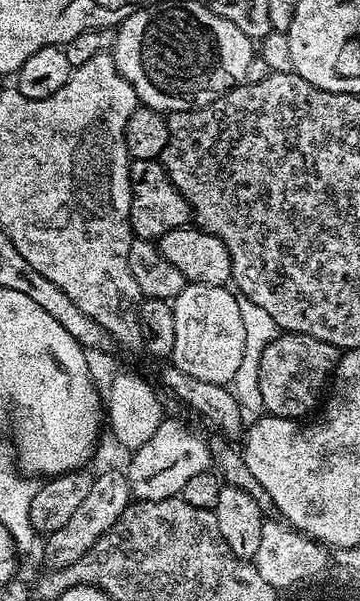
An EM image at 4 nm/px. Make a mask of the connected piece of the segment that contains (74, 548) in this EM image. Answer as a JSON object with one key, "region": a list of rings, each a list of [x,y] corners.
{"region":[[[114,469],[108,470],[107,473],[99,472],[88,496],[82,500],[80,508],[72,514],[72,520],[64,527],[60,527],[60,531],[45,538],[47,566],[57,567],[63,563],[68,565],[76,563],[76,559],[87,553],[92,543],[96,543],[96,539],[100,539],[100,535],[104,535],[104,531],[108,531],[108,527],[112,527],[112,523],[116,523],[116,519],[120,519],[120,515],[124,515],[124,511],[130,508],[131,504],[132,494],[125,472],[118,470],[117,473]]]}

